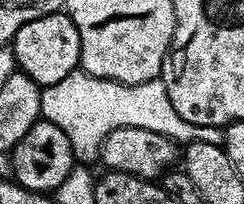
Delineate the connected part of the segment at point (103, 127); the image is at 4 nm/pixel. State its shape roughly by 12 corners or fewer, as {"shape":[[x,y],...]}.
{"shape":[[73,70],[46,85],[41,116],[96,164],[105,137],[147,129],[223,147],[187,123],[161,78],[127,85]]}

